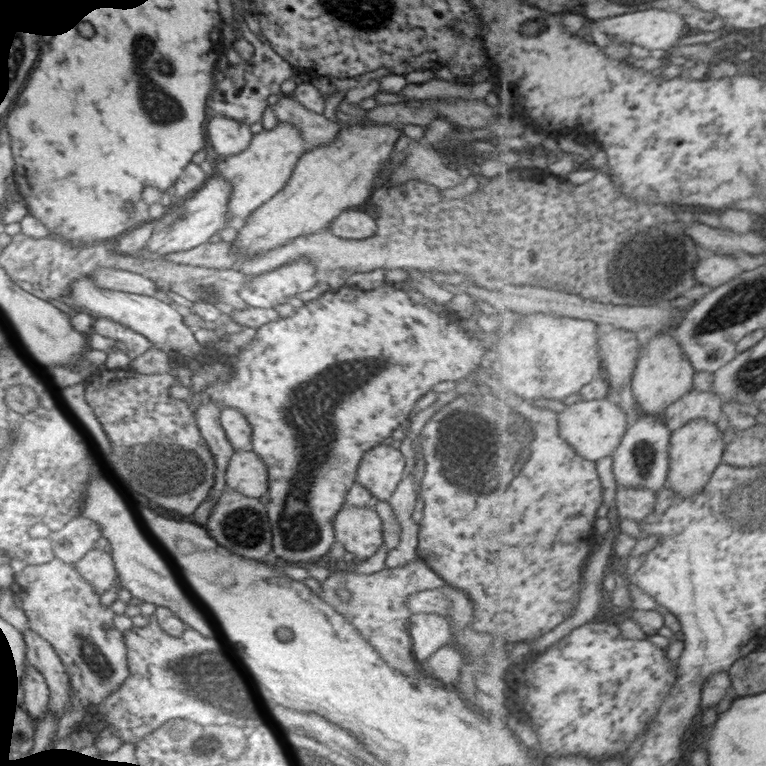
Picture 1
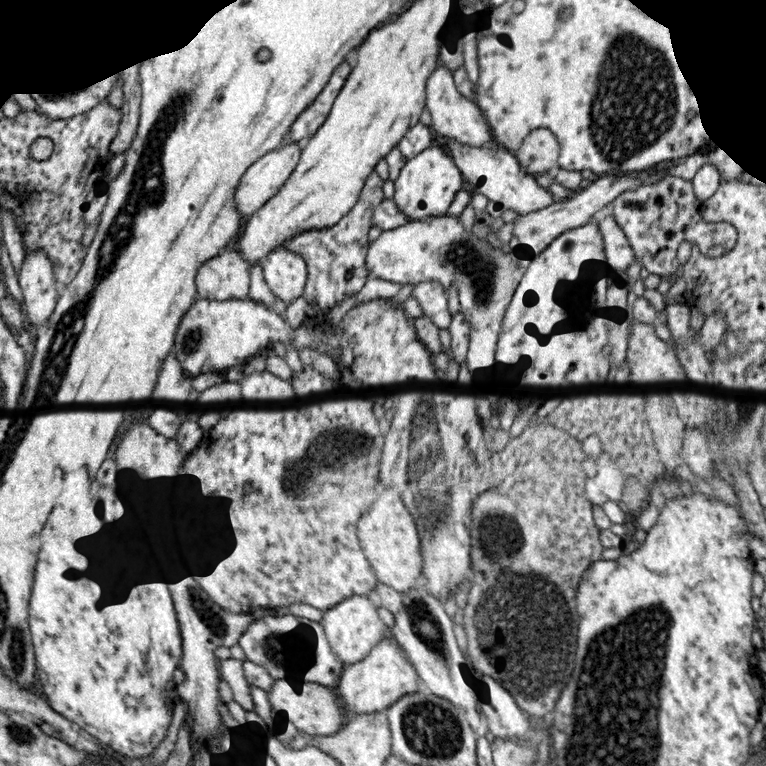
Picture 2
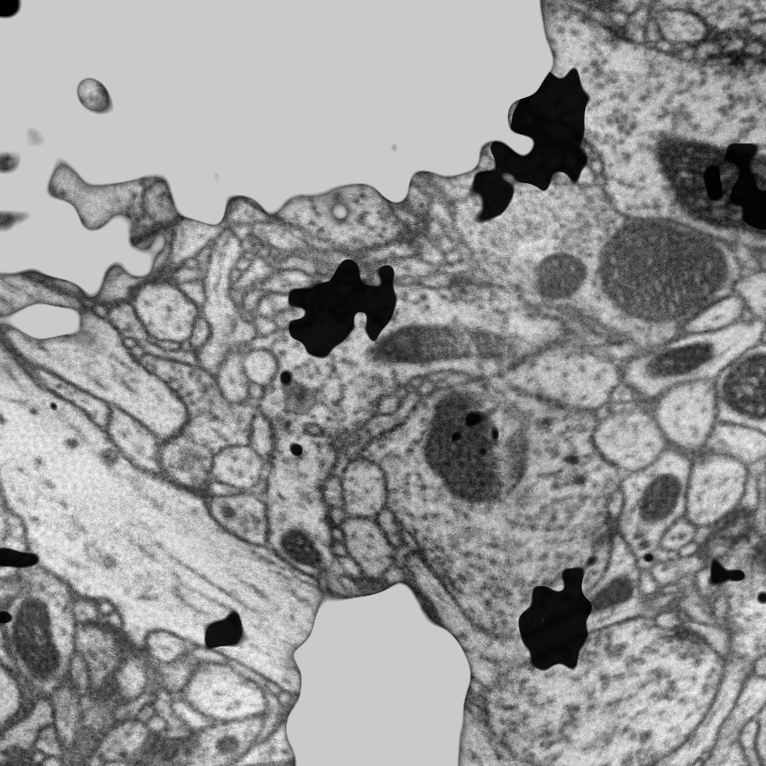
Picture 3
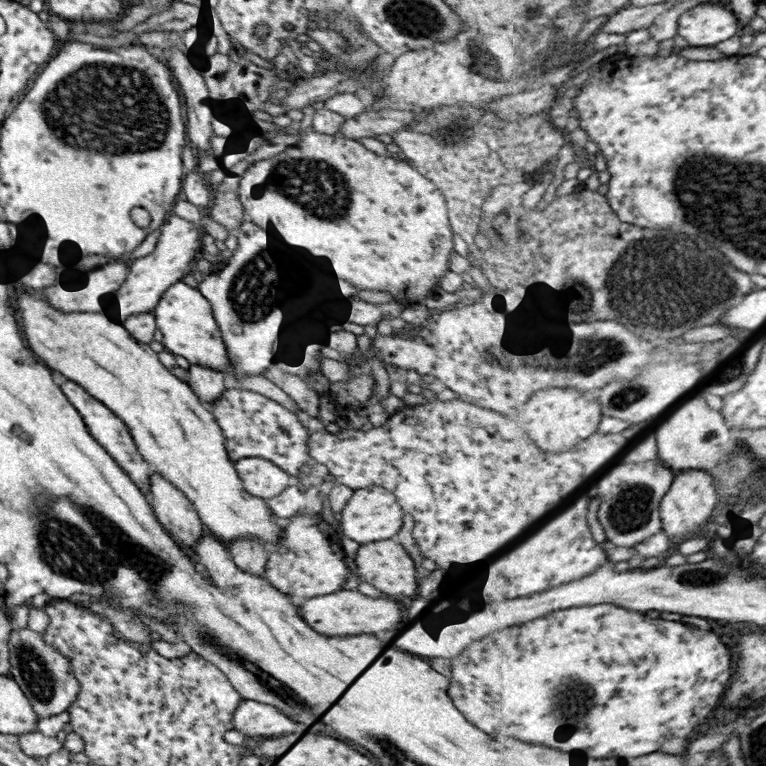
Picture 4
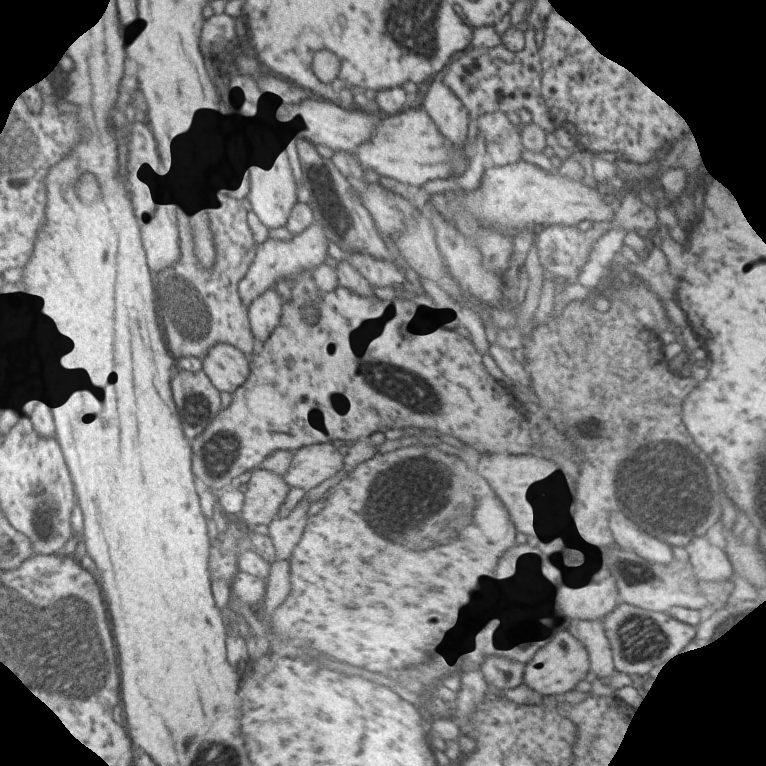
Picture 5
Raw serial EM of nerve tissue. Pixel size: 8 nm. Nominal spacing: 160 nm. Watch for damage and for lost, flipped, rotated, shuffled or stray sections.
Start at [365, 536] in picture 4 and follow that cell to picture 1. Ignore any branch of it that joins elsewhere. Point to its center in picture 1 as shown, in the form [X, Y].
[380, 471]

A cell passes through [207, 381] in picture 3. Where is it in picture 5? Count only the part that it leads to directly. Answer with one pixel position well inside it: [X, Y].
[195, 309]

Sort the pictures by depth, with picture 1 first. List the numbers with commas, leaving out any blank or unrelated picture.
1, 5, 3, 2, 4

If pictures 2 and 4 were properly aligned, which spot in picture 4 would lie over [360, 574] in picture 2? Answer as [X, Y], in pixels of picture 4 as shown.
[595, 442]

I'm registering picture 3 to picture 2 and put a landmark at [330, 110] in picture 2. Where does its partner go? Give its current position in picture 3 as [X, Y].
[91, 397]

